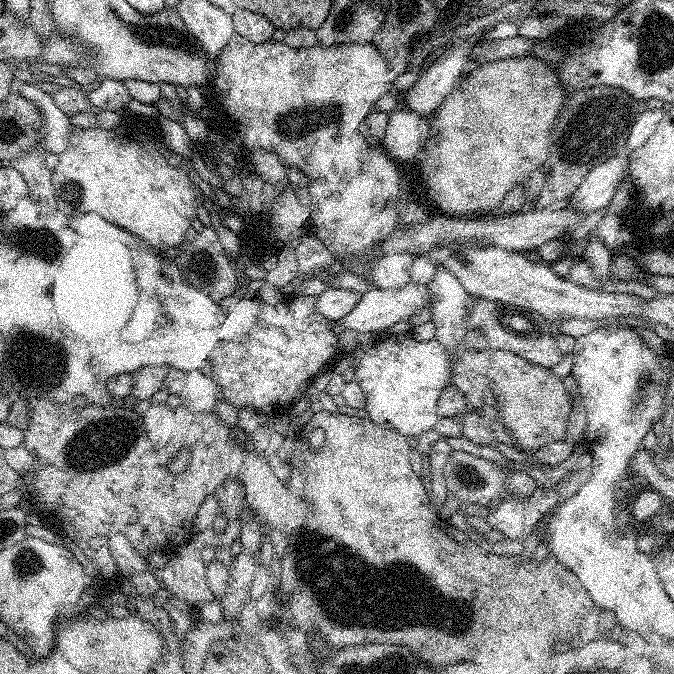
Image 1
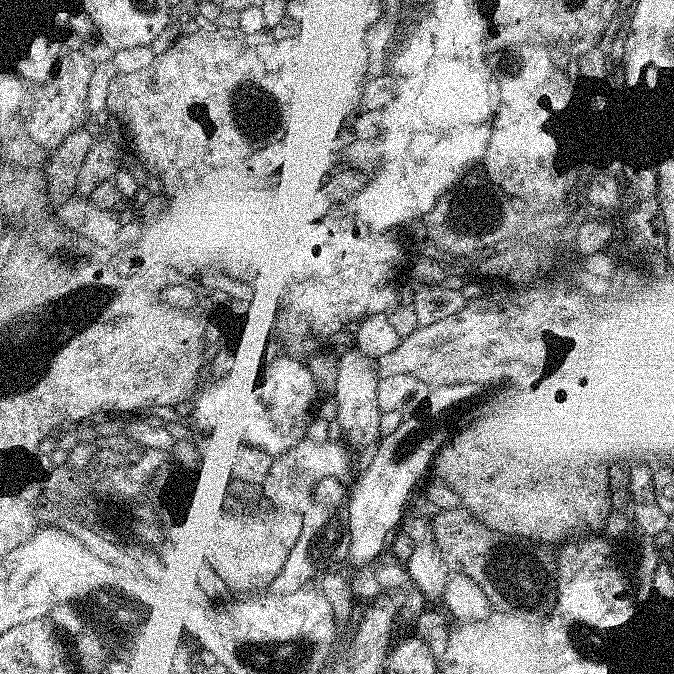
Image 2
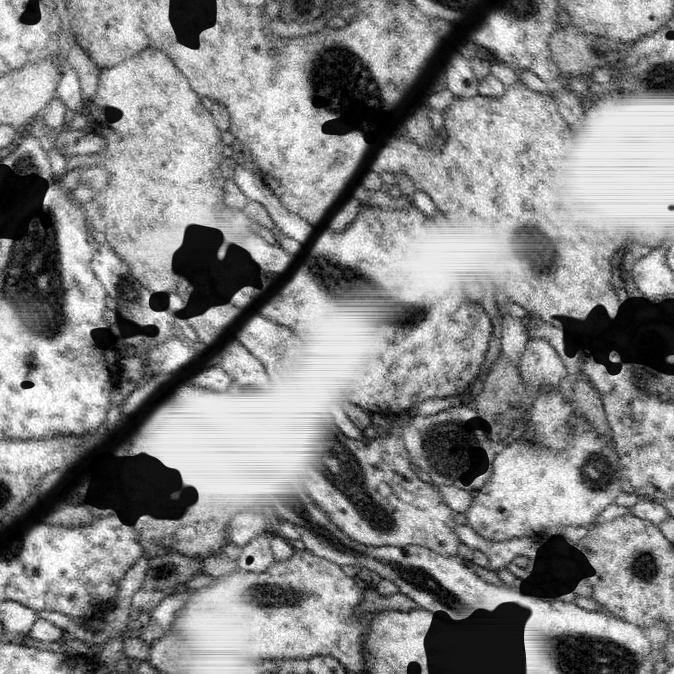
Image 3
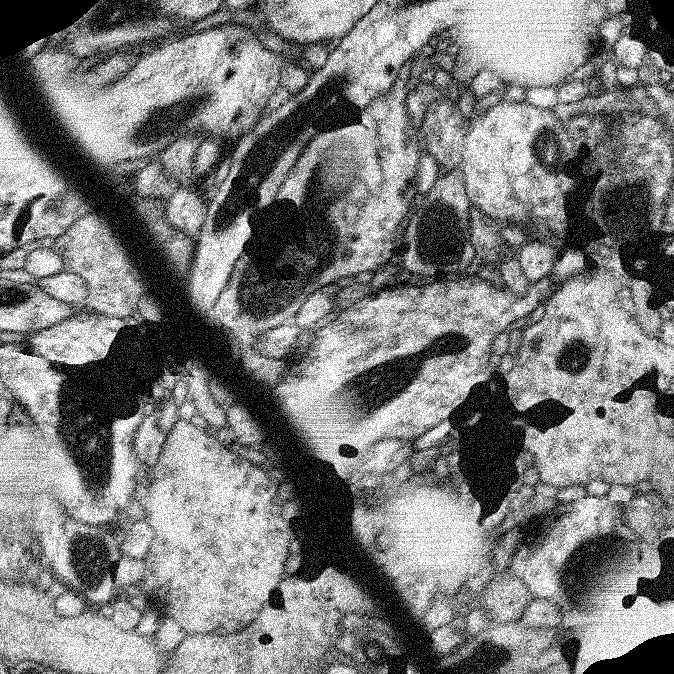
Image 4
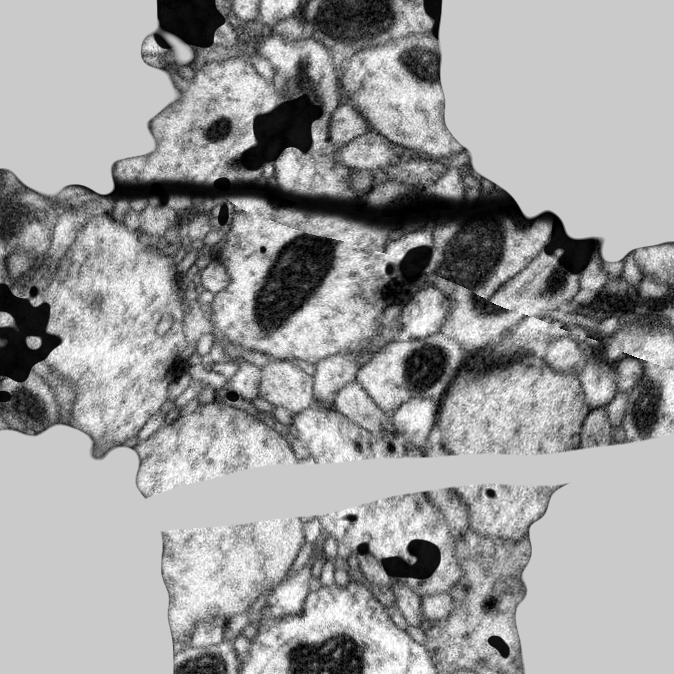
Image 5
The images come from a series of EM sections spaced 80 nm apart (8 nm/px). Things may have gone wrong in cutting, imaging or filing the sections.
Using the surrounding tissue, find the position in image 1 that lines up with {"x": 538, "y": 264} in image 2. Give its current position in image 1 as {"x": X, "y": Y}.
{"x": 241, "y": 228}

